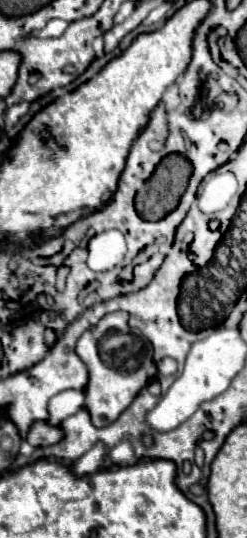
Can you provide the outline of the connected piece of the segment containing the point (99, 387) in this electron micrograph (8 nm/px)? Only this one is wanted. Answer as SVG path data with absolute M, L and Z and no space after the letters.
M113 312L113 314L107 314L99 320L99 324L95 324L93 328L89 328L77 342L77 356L87 364L89 368L89 382L85 386L85 408L89 410L91 414L91 420L97 428L101 426L107 426L111 422L115 422L119 418L119 414L133 402L133 398L139 394L139 390L147 384L149 380L149 374L151 374L151 368L155 366L155 362L151 358L143 358L143 362L133 368L133 370L115 370L115 368L109 368L101 356L99 356L99 340L109 332L109 330L115 330L115 332L123 332L123 334L129 334L129 326L127 326L127 318L129 314L127 312Z

